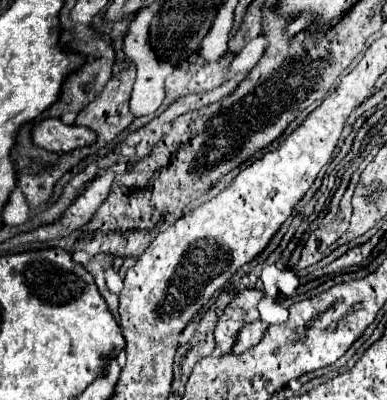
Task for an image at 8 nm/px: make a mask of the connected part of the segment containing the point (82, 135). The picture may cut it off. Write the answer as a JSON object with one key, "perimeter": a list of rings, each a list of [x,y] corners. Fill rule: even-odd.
{"perimeter":[[[58,118],[42,120],[32,132],[34,144],[50,152],[66,154],[76,148],[84,148],[96,142],[96,132],[84,126],[66,126]]]}

